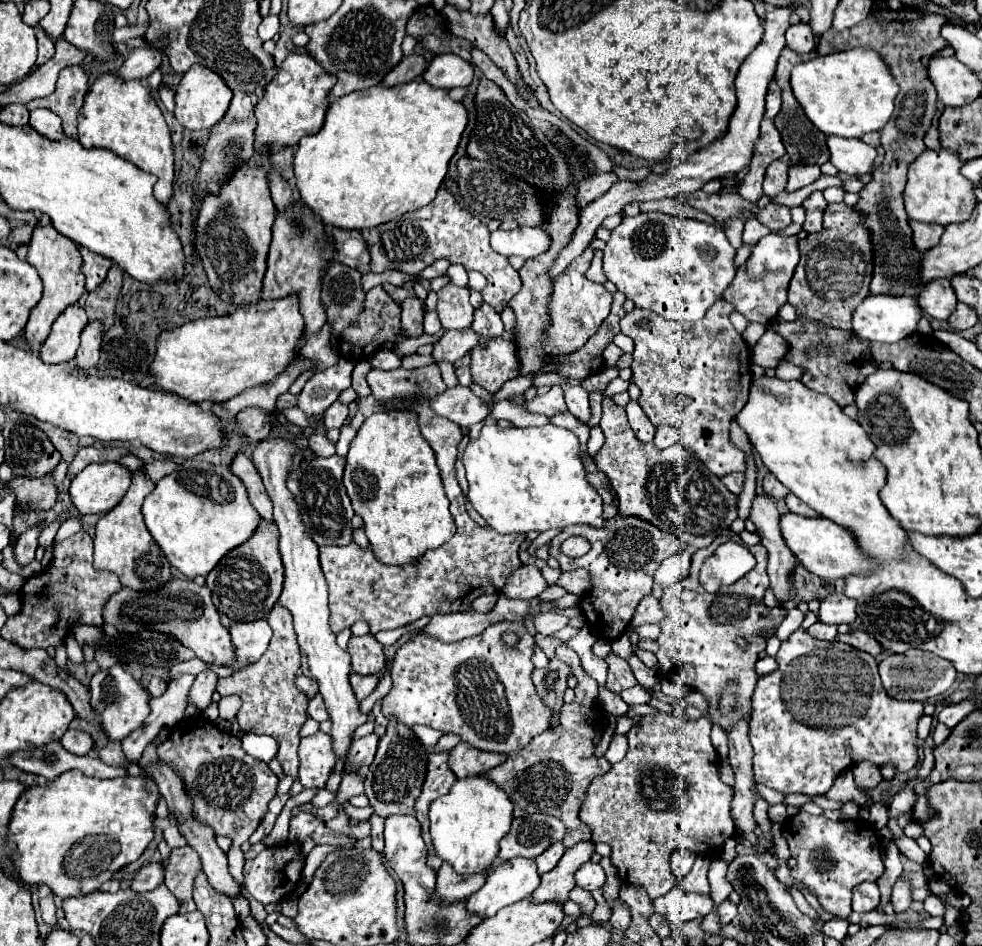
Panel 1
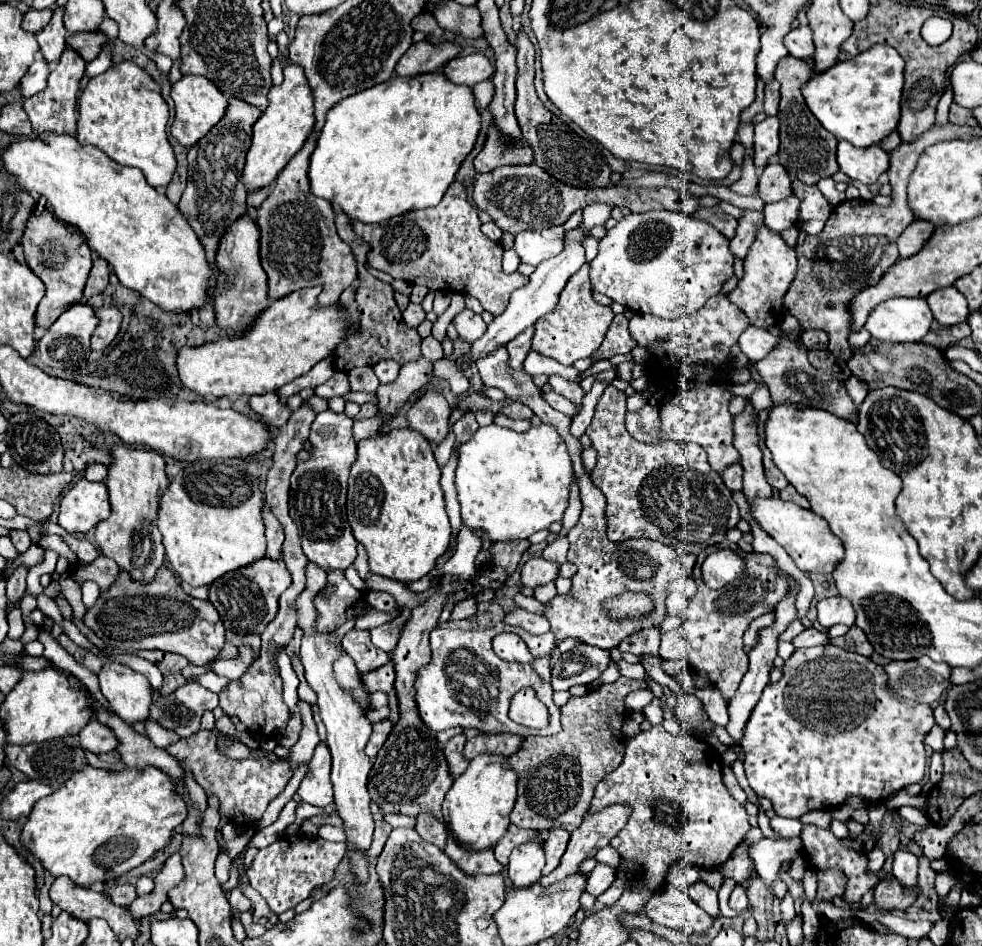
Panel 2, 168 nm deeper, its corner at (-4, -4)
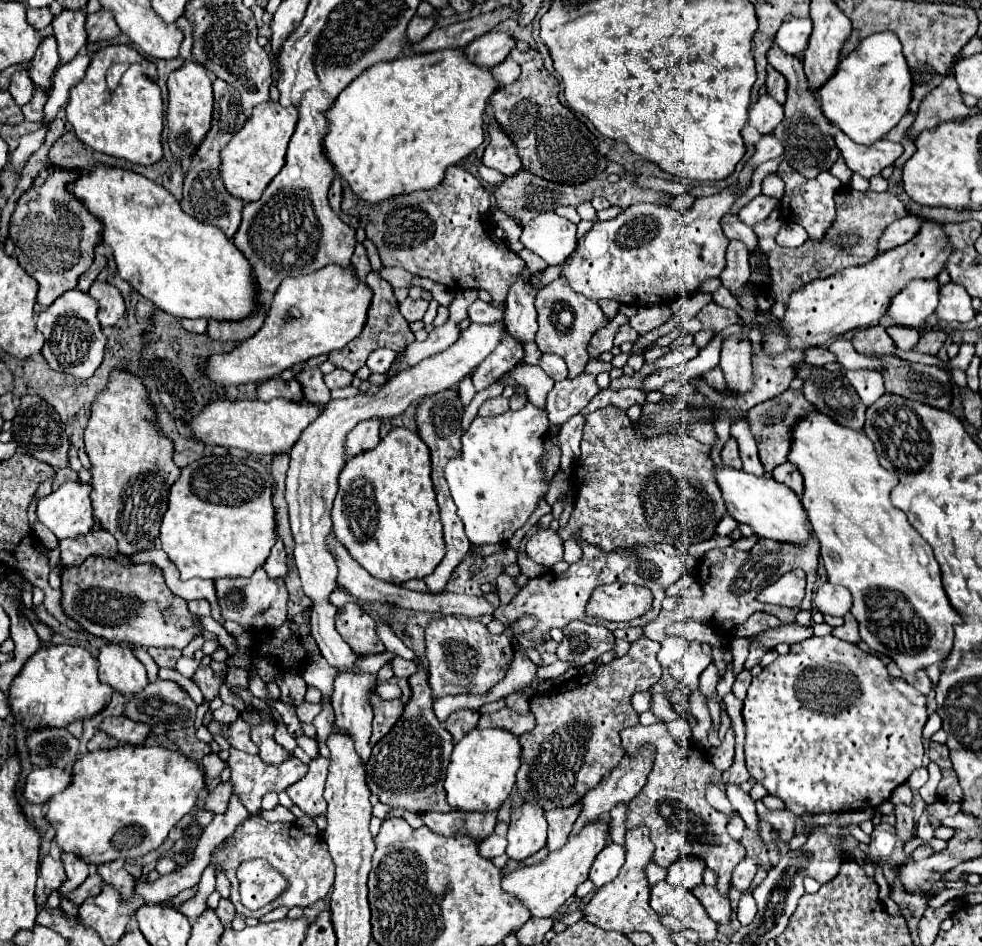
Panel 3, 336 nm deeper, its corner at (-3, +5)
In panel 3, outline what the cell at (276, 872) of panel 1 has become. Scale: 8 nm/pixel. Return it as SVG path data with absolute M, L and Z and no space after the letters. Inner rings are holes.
M252 815L252 817L248 817L248 821L244 821L244 825L240 825L240 829L236 829L234 839L236 839L236 843L230 849L220 851L214 863L216 863L216 871L218 869L226 871L231 883L230 899L236 905L236 911L246 915L246 917L262 917L272 909L276 909L278 905L286 905L286 907L302 905L302 907L308 907L308 905L316 903L318 899L326 897L326 893L330 891L330 887L334 883L336 865L334 865L334 861L332 861L332 857L328 853L328 845L324 845L324 839L320 835L308 835L296 825L268 823L266 819ZM256 857L266 859L274 869L278 869L286 877L286 881L290 885L278 899L268 903L266 907L262 907L258 911L250 911L240 901L236 869L238 869L240 863L244 863L248 859L256 859Z

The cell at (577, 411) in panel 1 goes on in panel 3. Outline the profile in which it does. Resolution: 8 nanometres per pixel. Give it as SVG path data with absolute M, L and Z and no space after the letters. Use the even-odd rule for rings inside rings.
M544 353L542 359L540 359L540 367L542 367L554 381L562 381L562 379L568 377L568 369L566 369L566 363L564 363L562 357Z

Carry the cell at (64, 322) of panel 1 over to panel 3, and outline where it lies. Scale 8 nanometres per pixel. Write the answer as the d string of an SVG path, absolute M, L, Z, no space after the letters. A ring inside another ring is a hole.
M70 289L60 299L56 299L54 305L50 305L38 315L36 327L46 339L42 347L42 355L50 369L64 371L80 379L88 379L94 375L94 371L102 363L104 345L106 345L106 337L102 335L96 313L98 313L98 305L96 301L92 301L92 297L80 293L80 289Z

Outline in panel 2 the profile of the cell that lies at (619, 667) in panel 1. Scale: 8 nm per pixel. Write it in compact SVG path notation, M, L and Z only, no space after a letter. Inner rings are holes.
M617 678L613 684L603 684L601 688L593 688L591 692L587 692L585 696L581 698L575 698L571 696L569 702L565 706L561 706L561 732L555 734L555 736L529 736L523 740L523 746L517 754L513 754L509 758L509 764L513 766L513 770L519 774L519 796L517 796L517 802L515 802L515 808L511 812L511 824L519 826L519 828L527 828L527 830L539 830L539 832L545 832L545 830L551 830L551 828L565 828L569 832L573 832L581 822L583 822L583 816L589 812L589 802L595 794L595 786L605 778L605 774L613 772L621 760L623 760L623 754L625 754L625 742L621 738L627 738L623 734L623 722L627 718L627 710L625 710L625 696L633 690L641 690L641 688L647 688L647 682L641 682L641 680L629 680L629 678Z

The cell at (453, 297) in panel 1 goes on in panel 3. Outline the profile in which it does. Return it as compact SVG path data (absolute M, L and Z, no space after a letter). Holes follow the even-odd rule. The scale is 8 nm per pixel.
M480 299L476 303L472 303L470 309L468 309L468 319L472 323L492 323L492 321L496 321L500 317L502 317L502 313L500 313L498 307L492 307L492 305L488 305L488 303L480 301Z

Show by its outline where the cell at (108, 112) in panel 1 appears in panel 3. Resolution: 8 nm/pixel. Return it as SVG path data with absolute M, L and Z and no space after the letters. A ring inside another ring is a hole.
M110 45L100 49L92 57L84 79L72 87L66 105L66 115L74 127L76 137L90 149L116 159L126 159L146 167L158 163L164 157L164 101L156 79L156 65L142 57L134 47Z

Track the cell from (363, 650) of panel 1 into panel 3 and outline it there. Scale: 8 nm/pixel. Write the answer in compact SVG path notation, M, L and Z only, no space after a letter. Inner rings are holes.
M348 603L338 609L336 629L360 657L384 653L384 645L380 645L380 639L376 637L376 621L356 603Z

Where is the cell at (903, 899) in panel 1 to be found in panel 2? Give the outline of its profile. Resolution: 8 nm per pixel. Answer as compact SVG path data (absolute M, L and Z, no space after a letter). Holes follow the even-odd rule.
M901 846L895 852L895 858L893 858L893 876L903 886L915 886L915 882L917 882L917 868L919 868L917 856Z

